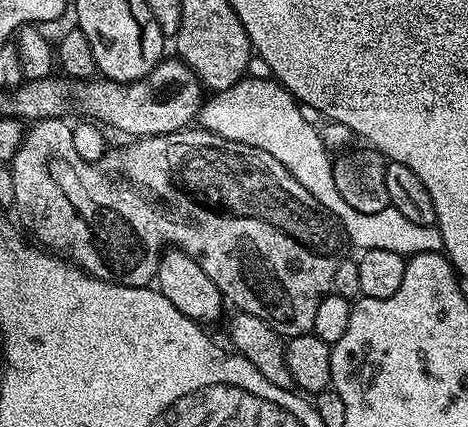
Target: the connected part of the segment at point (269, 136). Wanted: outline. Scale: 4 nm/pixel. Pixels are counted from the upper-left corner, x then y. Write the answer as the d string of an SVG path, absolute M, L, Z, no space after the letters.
M246 77L231 85L231 89L210 94L202 102L199 123L204 130L219 137L227 137L231 141L271 153L271 157L275 157L275 161L279 161L279 165L283 165L287 173L291 173L291 177L295 177L295 181L299 181L299 185L303 185L303 189L315 197L315 201L322 203L333 214L348 242L350 239L357 249L388 249L391 253L406 257L441 251L443 237L435 225L415 225L415 221L403 217L399 209L391 206L370 215L359 213L359 209L351 209L351 205L339 197L339 189L335 189L333 159L321 140L320 130L305 120L304 113L293 94L276 79L255 80Z

